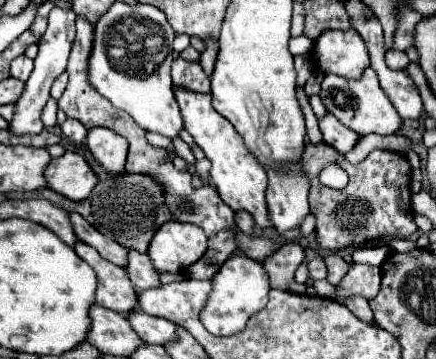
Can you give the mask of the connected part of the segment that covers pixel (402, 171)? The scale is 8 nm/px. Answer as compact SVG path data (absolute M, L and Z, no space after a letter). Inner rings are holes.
M307 145L305 147L305 157L303 157L303 169L305 169L305 175L311 183L311 191L309 191L309 207L311 207L311 213L315 215L317 219L317 243L319 247L323 249L329 249L329 251L339 251L339 249L345 249L349 247L351 243L369 243L373 239L381 239L381 237L413 237L417 233L417 225L413 221L413 211L411 211L411 191L409 191L409 181L411 181L411 167L409 167L409 161L399 157L397 153L389 153L389 151L373 151L369 153L369 157L357 165L349 163L347 159L343 159L331 145ZM331 161L337 161L341 165L341 169L347 171L349 175L349 185L341 191L335 191L335 189L329 189L329 187L323 187L319 183L319 171L331 163Z

